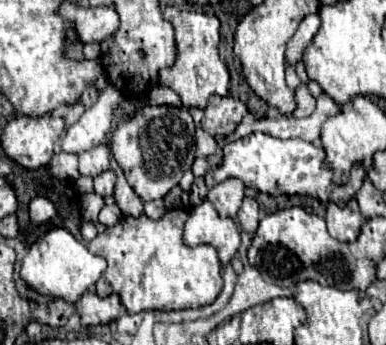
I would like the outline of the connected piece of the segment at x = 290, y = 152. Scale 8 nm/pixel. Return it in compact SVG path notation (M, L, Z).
M251 133L249 137L237 139L229 145L223 147L223 165L217 167L215 171L209 171L205 175L207 187L213 187L225 179L241 179L247 187L255 187L261 193L267 195L311 195L317 197L323 203L337 203L337 205L347 205L349 199L355 197L355 193L361 189L363 179L367 175L367 169L363 163L357 163L353 173L351 173L351 181L345 185L337 185L335 179L335 171L325 163L325 149L323 147L315 147L313 143L307 143L303 139L275 139L271 135L265 133Z

